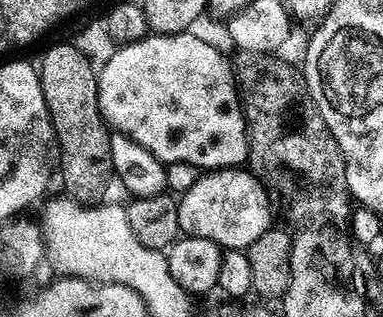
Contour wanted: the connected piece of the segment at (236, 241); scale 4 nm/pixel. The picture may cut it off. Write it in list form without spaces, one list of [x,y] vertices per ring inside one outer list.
[[[245,167],[206,172],[193,187],[180,194],[177,206],[179,227],[184,236],[211,239],[222,247],[242,251],[248,250],[249,245],[274,224],[275,209],[268,191]]]

